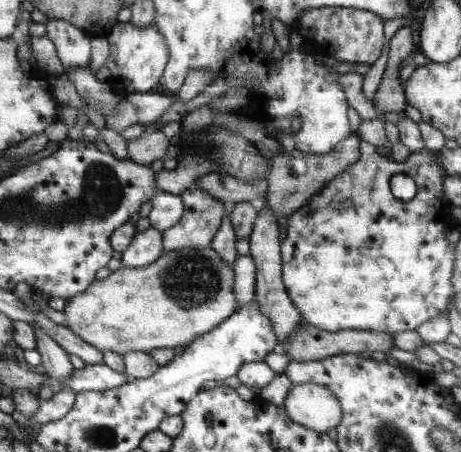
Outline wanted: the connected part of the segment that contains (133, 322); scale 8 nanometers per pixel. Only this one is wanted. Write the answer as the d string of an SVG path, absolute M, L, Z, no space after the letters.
M210 245L206 248L182 248L179 252L177 252L177 250L173 252L163 252L162 256L149 266L144 268L127 268L126 266L121 266L119 270L112 272L107 278L104 278L104 280L98 280L95 284L92 284L92 287L83 293L66 300L63 310L66 316L66 326L64 327L72 329L72 332L75 332L76 336L82 338L82 340L88 342L91 346L94 346L98 351L116 352L122 356L132 351L149 354L160 348L174 349L185 345L188 346L200 336L214 331L220 323L223 323L224 320L235 313L236 295L234 295L234 278L233 266L228 265Z

